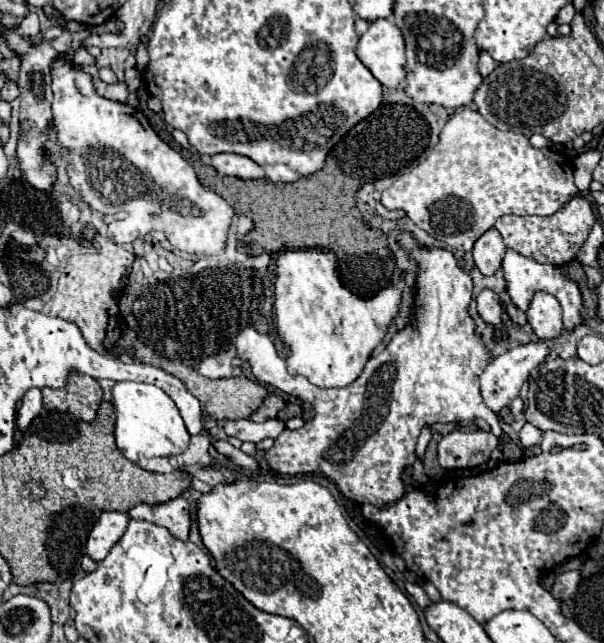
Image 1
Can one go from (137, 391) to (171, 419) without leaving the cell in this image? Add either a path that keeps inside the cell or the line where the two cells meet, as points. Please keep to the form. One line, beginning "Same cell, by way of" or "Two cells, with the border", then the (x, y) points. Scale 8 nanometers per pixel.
Same cell, by way of (150, 413)

